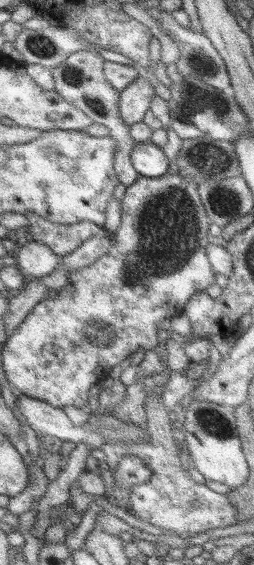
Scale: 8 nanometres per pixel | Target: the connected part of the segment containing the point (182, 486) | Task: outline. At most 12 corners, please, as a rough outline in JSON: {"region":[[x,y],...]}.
{"region":[[161,392],[146,394],[144,442],[105,442],[151,468],[131,513],[173,535],[236,522],[227,498],[181,467]]}

